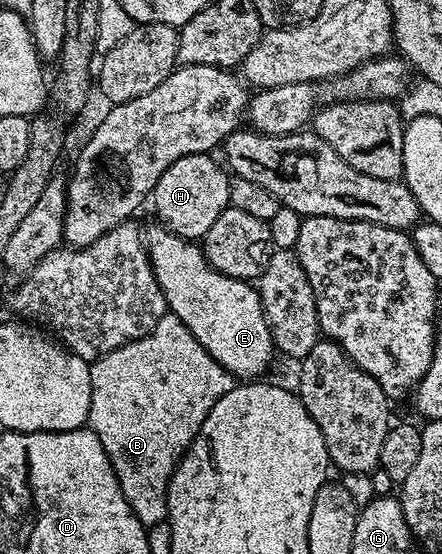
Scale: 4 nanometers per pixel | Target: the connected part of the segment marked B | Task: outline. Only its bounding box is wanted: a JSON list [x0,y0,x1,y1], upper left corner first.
[88,314,236,524]

